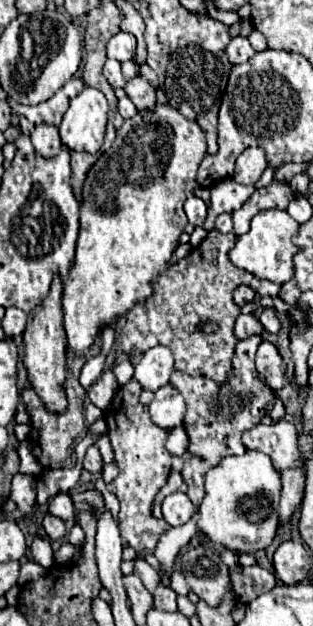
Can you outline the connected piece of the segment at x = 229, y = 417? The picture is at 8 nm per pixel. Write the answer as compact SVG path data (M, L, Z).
M252 336L246 340L240 340L236 344L236 352L232 358L232 370L230 370L230 384L218 386L210 378L194 378L182 372L172 372L170 384L184 396L186 402L186 416L184 416L184 430L190 438L190 446L184 452L184 468L182 478L188 484L188 496L198 506L204 498L204 476L206 472L218 464L222 458L232 454L244 454L246 448L240 440L242 432L260 424L262 416L266 416L276 400L276 392L260 378L254 366L254 354L258 344L262 342L260 336Z

